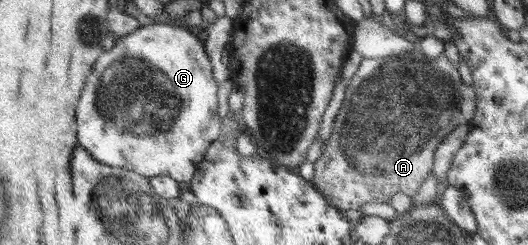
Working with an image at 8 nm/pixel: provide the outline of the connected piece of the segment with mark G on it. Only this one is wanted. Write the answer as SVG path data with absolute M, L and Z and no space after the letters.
M170 24L141 26L128 36L118 39L117 44L110 50L104 50L100 58L93 64L93 69L87 76L78 104L76 104L76 138L79 147L85 149L92 157L108 166L122 167L149 178L168 175L178 182L188 183L197 171L198 164L204 159L207 149L221 134L220 126L222 126L222 119L218 117L217 83L216 80L213 80L213 68L204 51L205 46L190 31L182 27L170 26Z

